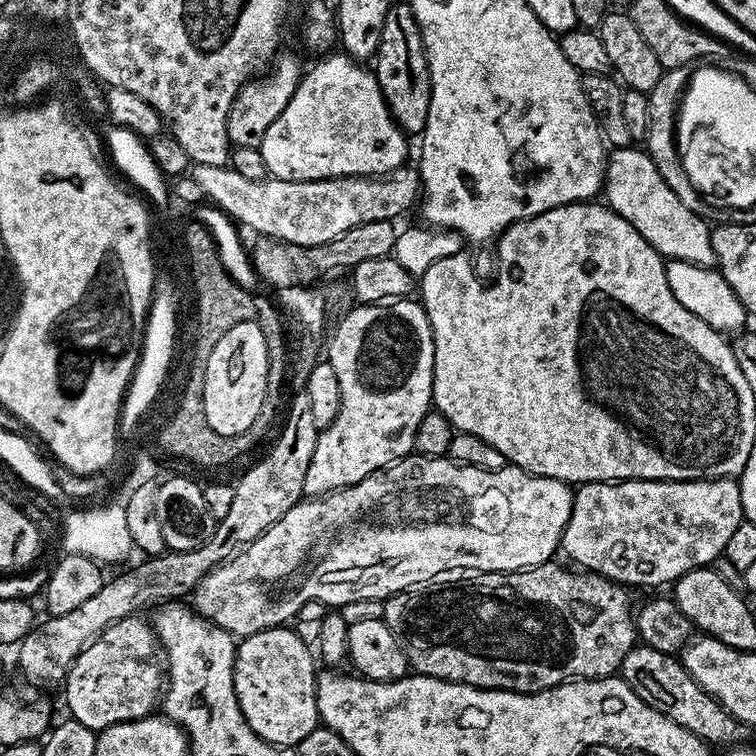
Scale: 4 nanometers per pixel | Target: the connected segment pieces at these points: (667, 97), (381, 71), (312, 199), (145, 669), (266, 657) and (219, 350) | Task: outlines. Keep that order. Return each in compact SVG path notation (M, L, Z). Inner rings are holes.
M689 65L661 71L658 86L654 86L654 90L648 93L650 126L648 127L646 151L649 158L658 166L662 178L666 178L666 186L670 186L670 190L674 190L674 194L678 194L678 199L682 201L682 206L686 206L686 210L690 210L696 216L708 218L711 217L710 214L714 211L713 205L705 200L700 195L699 190L690 182L690 178L680 161L680 151L676 148L678 109L684 95L685 87L691 79L691 73L692 70Z
M407 2L393 3L382 25L381 41L374 57L374 75L388 103L388 112L405 134L423 133L430 114L432 83L424 53L424 35Z
M192 164L190 179L202 186L205 197L225 216L236 222L241 220L246 227L261 232L261 237L271 238L282 245L301 250L322 246L332 239L338 239L344 231L362 226L363 223L395 221L396 216L402 215L412 203L412 207L417 203L422 192L420 173L411 166L395 168L382 176L338 176L331 180L251 180L242 178L242 174L238 174L238 170L231 166Z
M133 614L111 624L101 636L97 636L92 643L84 647L82 654L78 654L78 658L72 664L71 668L67 669L66 676L68 676L68 681L64 684L64 700L68 703L67 715L73 720L82 722L82 726L86 726L92 732L101 732L106 726L114 726L118 722L130 722L143 716L153 715L155 708L152 707L155 704L157 707L158 701L161 699L162 689L166 684L166 668L162 663L162 649L156 639L156 631L152 629L151 623L147 619L143 620L142 617L143 615Z
M288 626L267 628L243 637L236 645L234 662L234 690L250 730L282 748L299 746L302 738L320 724L316 701L317 661L313 649L311 652L307 642L290 629Z
M256 320L230 326L218 338L214 350L208 352L203 364L204 409L210 430L218 430L223 436L237 436L250 430L254 418L258 418L258 410L262 410L268 385L268 343L264 329Z

